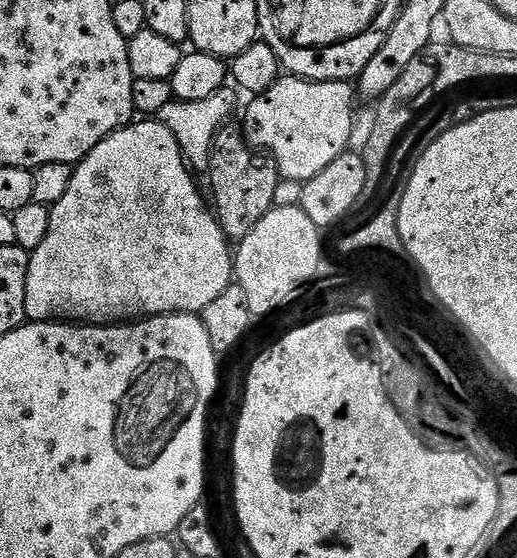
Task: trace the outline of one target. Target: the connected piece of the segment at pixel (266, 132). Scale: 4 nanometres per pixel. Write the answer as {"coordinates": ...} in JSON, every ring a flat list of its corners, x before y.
{"coordinates":[[283,74,263,95,249,100,244,122,246,141,274,160,281,178,306,183,351,146,354,99,356,91,349,82,317,83,314,79]]}

